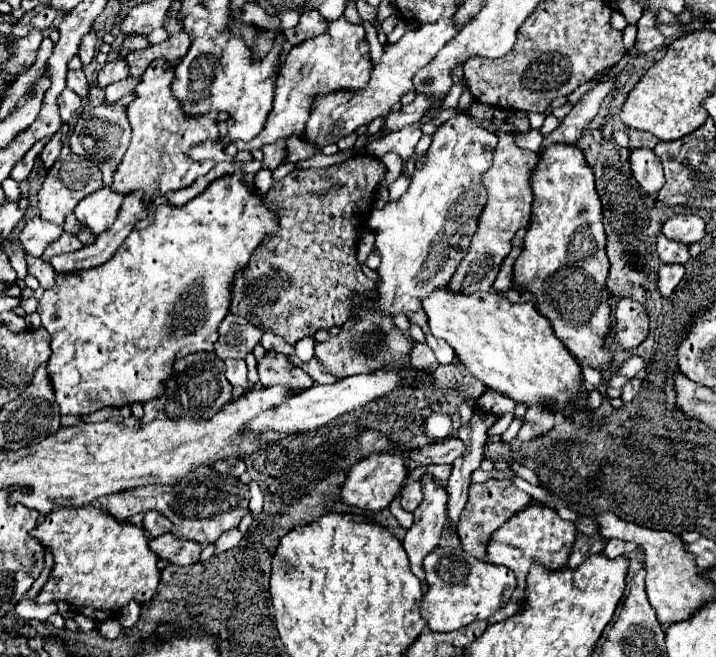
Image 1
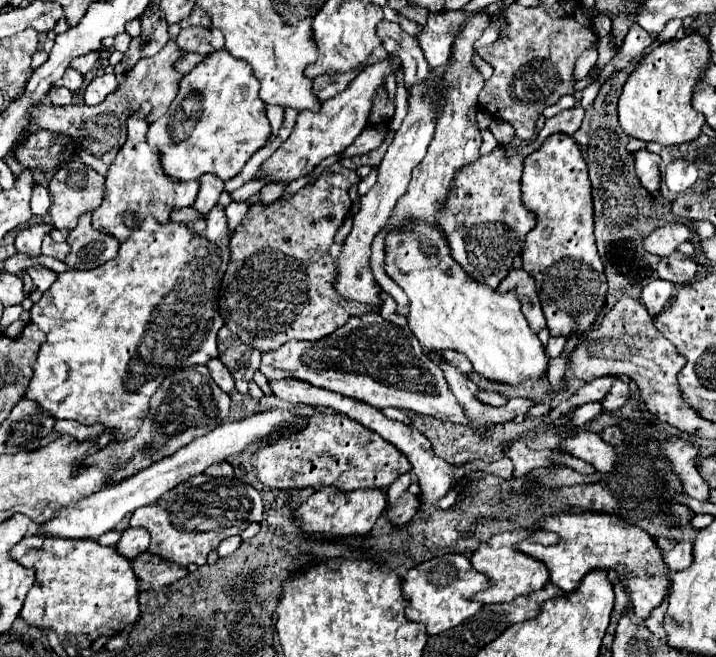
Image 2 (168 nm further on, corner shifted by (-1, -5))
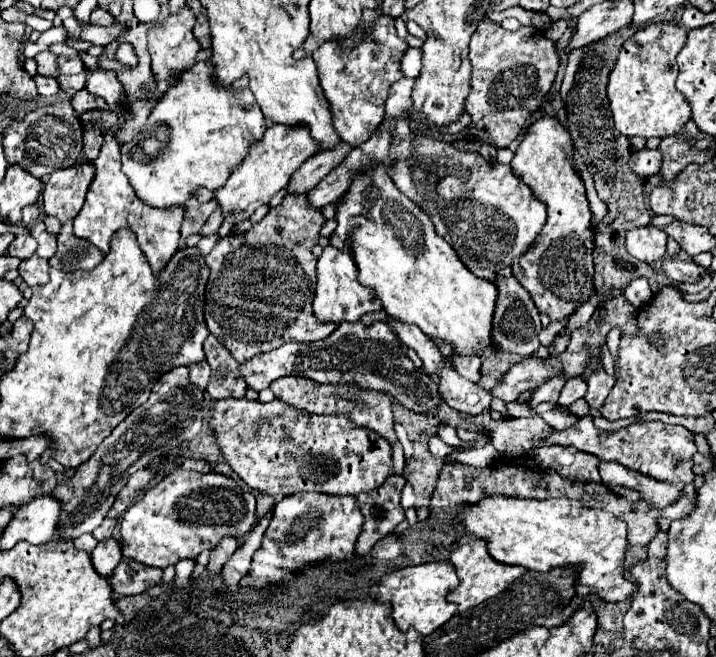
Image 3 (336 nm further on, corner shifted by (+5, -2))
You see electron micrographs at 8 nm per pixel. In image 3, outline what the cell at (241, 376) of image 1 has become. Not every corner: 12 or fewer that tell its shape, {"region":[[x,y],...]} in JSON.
{"region":[[206,360],[190,364],[190,384],[204,390],[210,378]]}

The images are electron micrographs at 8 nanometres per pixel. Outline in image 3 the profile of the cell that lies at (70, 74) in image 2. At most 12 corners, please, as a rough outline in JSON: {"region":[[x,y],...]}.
{"region":[[48,50],[36,54],[38,74],[58,76],[56,56]]}

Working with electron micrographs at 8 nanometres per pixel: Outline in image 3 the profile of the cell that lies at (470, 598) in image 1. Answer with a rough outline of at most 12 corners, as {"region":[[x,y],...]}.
{"region":[[448,560],[382,576],[378,602],[392,604],[400,632],[428,636],[456,608]]}

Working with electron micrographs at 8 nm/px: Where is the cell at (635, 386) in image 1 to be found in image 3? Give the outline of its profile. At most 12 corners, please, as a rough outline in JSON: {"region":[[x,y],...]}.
{"region":[[594,356],[582,374],[588,386],[584,400],[600,408],[614,386]]}

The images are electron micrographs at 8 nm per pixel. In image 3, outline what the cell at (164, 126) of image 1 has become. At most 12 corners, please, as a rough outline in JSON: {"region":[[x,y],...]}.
{"region":[[112,134],[74,218],[74,236],[108,254],[130,228],[154,276],[180,248],[182,206],[134,196]]}

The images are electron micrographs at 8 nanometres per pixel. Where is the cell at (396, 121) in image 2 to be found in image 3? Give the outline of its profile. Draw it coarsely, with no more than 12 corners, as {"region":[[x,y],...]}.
{"region":[[408,48],[402,56],[402,73],[416,78],[422,68],[422,52]]}

